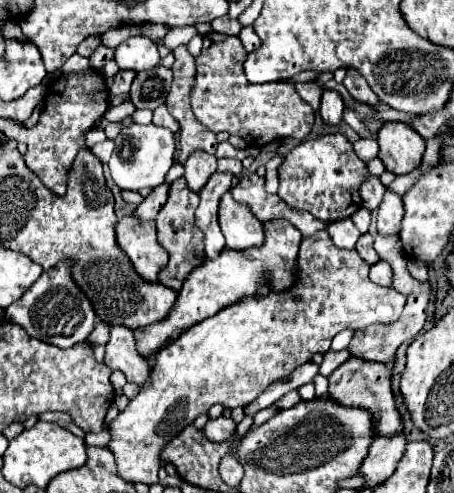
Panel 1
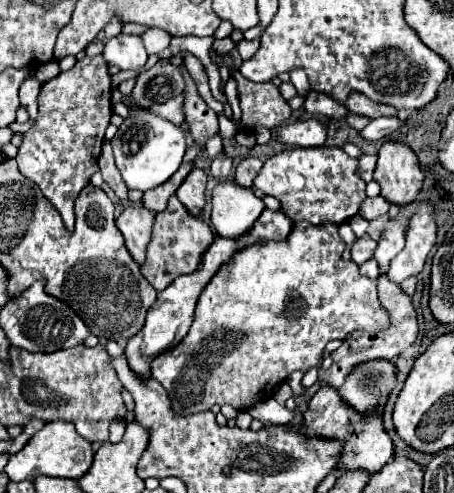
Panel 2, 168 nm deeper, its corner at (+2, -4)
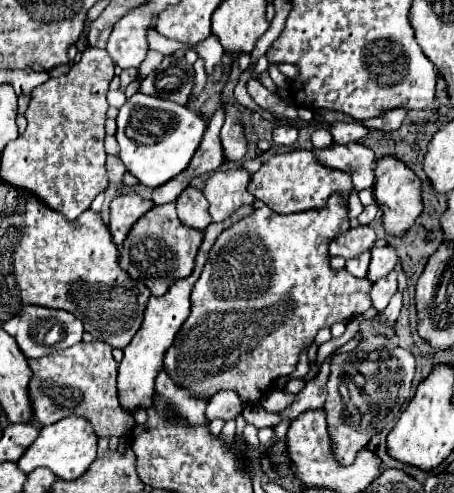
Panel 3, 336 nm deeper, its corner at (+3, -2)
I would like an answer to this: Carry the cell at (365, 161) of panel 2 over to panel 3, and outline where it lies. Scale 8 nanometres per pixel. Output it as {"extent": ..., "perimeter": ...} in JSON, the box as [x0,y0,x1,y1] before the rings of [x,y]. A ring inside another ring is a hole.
{"extent":[312,143,374,219],"perimeter":[[[362,143],[330,145],[326,149],[312,149],[318,163],[330,169],[340,169],[352,175],[353,190],[349,198],[349,219],[357,218],[363,210],[358,191],[370,189],[374,185],[374,151]]]}

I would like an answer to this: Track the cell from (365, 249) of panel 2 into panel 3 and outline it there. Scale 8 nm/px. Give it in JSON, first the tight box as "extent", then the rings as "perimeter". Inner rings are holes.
{"extent":[328,225,376,259],"perimeter":[[[360,225],[360,227],[348,229],[348,233],[342,233],[340,237],[334,237],[328,247],[328,255],[352,259],[352,257],[358,257],[360,253],[368,251],[374,241],[376,241],[374,231],[370,227]]]}

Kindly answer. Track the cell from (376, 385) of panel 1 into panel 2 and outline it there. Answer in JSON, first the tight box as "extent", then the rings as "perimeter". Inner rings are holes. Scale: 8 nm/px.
{"extent":[303,387,393,473],"perimeter":[[[319,387],[319,391],[309,401],[307,413],[303,413],[303,431],[307,435],[319,437],[339,437],[345,441],[343,455],[339,461],[339,469],[365,469],[369,473],[377,473],[389,459],[393,459],[393,441],[383,427],[383,419],[377,411],[359,413],[347,403],[343,403],[337,389]]]}

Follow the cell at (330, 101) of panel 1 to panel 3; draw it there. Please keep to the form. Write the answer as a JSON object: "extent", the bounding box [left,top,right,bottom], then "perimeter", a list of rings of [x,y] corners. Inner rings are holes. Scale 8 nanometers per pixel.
{"extent":[272,125,298,147],"perimeter":[[[280,125],[280,127],[274,127],[274,129],[272,129],[272,141],[274,141],[276,145],[288,147],[288,145],[292,145],[292,143],[296,141],[296,137],[298,137],[298,129],[296,129],[296,127]]]}

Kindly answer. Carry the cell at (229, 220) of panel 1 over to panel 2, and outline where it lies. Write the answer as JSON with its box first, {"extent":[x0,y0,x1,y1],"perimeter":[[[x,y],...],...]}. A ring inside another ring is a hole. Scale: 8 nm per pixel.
{"extent":[211,181,265,239],"perimeter":[[[233,181],[219,183],[213,189],[211,223],[225,239],[239,239],[253,227],[265,209],[263,201],[251,191],[235,185]]]}

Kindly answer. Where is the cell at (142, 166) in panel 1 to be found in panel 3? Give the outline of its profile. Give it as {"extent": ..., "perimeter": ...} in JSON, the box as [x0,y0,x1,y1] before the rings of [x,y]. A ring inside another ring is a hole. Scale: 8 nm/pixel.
{"extent":[116,93,206,187],"perimeter":[[[136,93],[118,113],[116,139],[120,145],[120,159],[140,183],[146,187],[160,187],[188,167],[206,133],[206,125],[202,115],[190,111],[186,105]]]}

